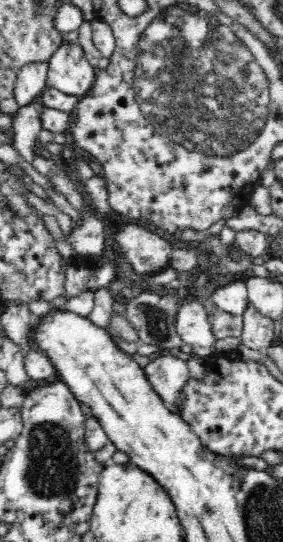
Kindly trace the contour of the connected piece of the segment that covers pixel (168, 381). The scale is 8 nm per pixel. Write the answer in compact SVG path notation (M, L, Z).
M161 352L142 369L153 391L162 398L165 406L175 413L175 400L180 397L181 388L185 384L187 376L189 376L189 368L186 361L169 352Z

